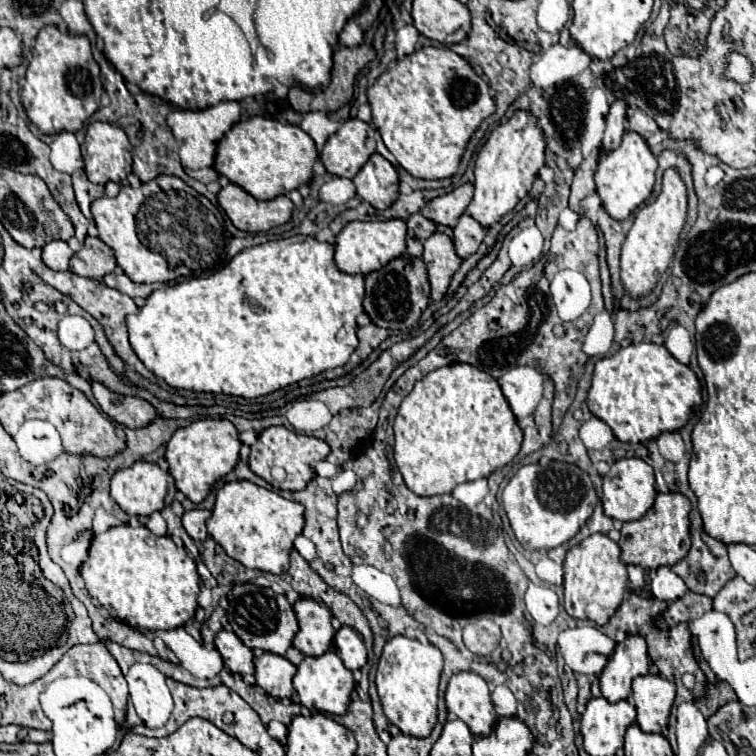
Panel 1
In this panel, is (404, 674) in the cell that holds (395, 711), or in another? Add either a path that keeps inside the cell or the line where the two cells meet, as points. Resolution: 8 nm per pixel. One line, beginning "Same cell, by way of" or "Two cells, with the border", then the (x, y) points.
Same cell, by way of (399, 693)

